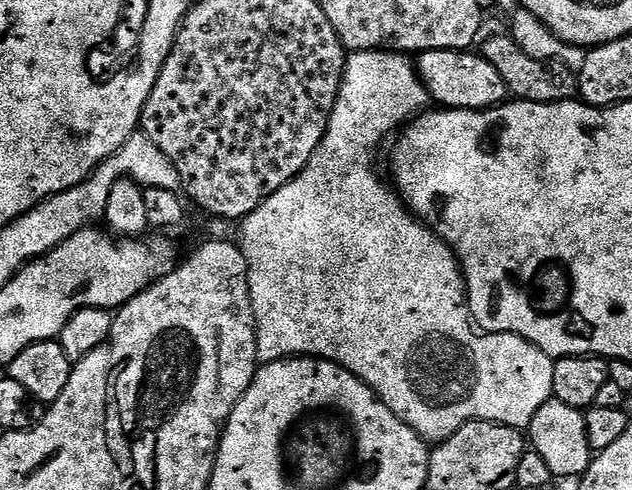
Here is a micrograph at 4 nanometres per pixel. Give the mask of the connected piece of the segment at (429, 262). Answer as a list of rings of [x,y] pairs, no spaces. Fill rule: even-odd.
[[[376,50],[374,52],[351,52],[347,58],[347,65],[343,71],[343,81],[341,82],[341,90],[339,97],[335,103],[335,109],[331,115],[331,121],[327,127],[325,138],[317,146],[317,150],[313,154],[313,158],[309,158],[309,162],[305,166],[305,170],[301,170],[301,174],[297,174],[285,186],[281,186],[281,190],[277,190],[265,202],[261,202],[257,206],[257,210],[253,210],[247,216],[243,217],[241,227],[243,229],[239,232],[237,243],[242,248],[243,253],[247,256],[247,285],[249,286],[249,294],[251,295],[251,305],[253,306],[253,314],[255,315],[255,337],[257,338],[257,354],[263,364],[272,364],[275,360],[285,360],[288,358],[318,358],[321,360],[328,360],[337,366],[341,366],[345,370],[349,370],[349,374],[353,374],[363,384],[368,384],[382,400],[385,406],[389,406],[389,410],[393,410],[393,414],[397,414],[397,418],[401,418],[401,422],[405,422],[409,427],[415,431],[419,436],[423,437],[428,442],[438,442],[440,440],[447,440],[455,433],[461,426],[468,424],[470,420],[488,420],[494,424],[508,424],[511,428],[518,428],[520,430],[526,429],[530,425],[533,414],[537,414],[537,410],[541,410],[541,406],[545,406],[545,402],[552,399],[553,396],[553,370],[555,369],[555,360],[547,356],[537,346],[533,346],[525,338],[515,336],[513,334],[505,334],[504,332],[482,332],[473,327],[471,319],[471,308],[467,305],[467,284],[463,280],[463,271],[459,269],[459,259],[452,251],[450,244],[439,237],[435,229],[428,228],[418,216],[412,214],[403,197],[395,191],[390,183],[382,184],[379,181],[379,176],[375,173],[375,151],[379,148],[379,143],[386,138],[387,135],[398,133],[412,118],[420,115],[428,107],[429,97],[427,94],[427,87],[423,85],[422,80],[419,79],[419,74],[414,63],[411,64],[406,55],[398,52],[385,52]]]

